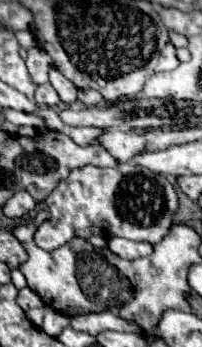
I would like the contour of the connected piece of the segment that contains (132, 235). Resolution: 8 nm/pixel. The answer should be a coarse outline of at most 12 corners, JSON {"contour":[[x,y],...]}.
{"contour":[[135,162],[75,168],[35,244],[89,234],[157,244],[179,206]]}

